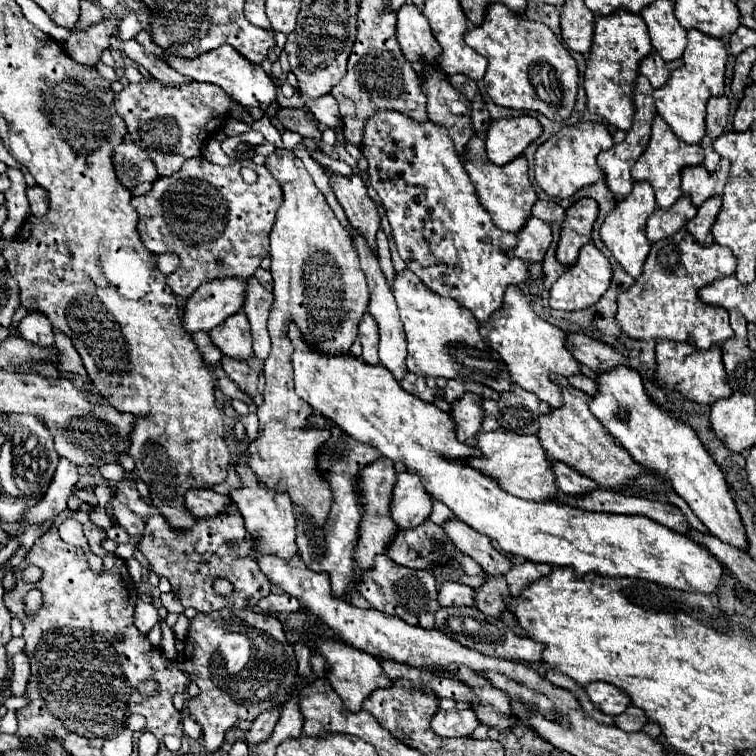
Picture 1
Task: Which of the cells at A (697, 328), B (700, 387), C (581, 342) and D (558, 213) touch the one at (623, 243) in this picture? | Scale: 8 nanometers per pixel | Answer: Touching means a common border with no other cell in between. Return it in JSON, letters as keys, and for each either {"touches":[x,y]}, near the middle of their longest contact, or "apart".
{"A":{"touches":[644,261]},"B":"apart","C":"apart","D":"apart"}

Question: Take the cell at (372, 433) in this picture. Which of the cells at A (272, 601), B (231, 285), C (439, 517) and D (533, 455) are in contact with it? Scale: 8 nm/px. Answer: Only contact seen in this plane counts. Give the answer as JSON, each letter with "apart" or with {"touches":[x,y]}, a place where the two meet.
{"A":"apart","B":"apart","C":{"touches":[445,506]},"D":{"touches":[497,481]}}

